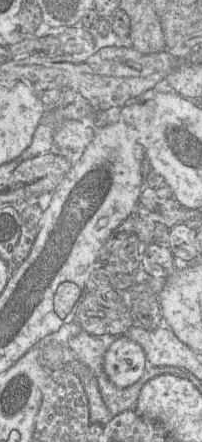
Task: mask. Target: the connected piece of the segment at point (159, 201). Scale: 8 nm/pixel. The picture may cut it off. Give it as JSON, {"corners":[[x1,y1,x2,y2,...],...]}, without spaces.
{"corners":[[153,188,142,190,139,203,151,213,156,223,162,223,171,229,176,224,184,224,185,208,174,197,161,198]]}

